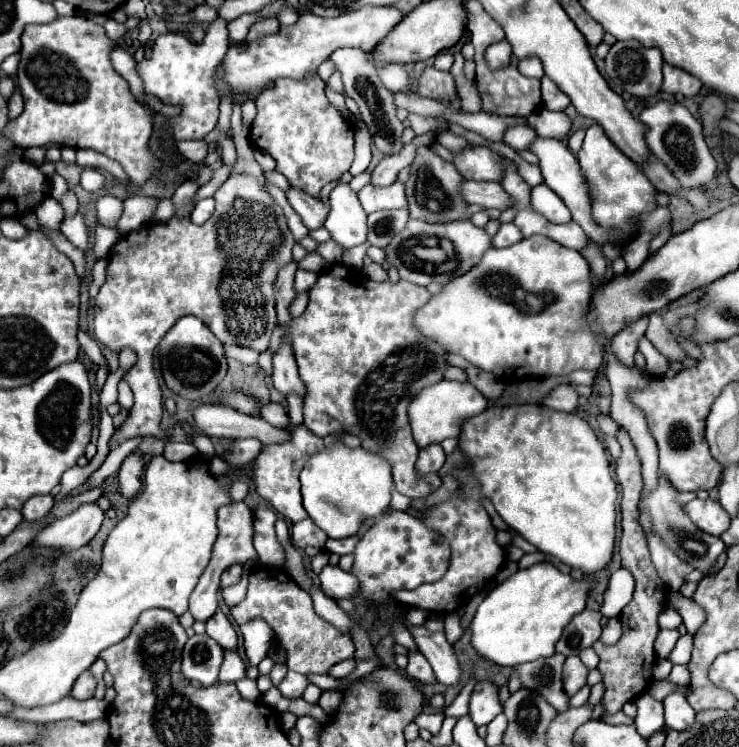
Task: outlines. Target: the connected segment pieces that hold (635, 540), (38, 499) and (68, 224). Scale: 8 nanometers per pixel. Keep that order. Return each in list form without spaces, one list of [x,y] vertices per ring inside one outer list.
[[[618,426],[618,434],[616,434],[620,446],[622,446],[622,454],[616,460],[616,478],[618,484],[622,486],[622,502],[620,502],[620,512],[622,512],[622,540],[620,540],[620,556],[622,556],[622,568],[630,570],[634,580],[636,580],[636,588],[634,588],[634,598],[628,602],[628,606],[622,608],[618,620],[622,622],[622,638],[614,644],[614,646],[604,646],[602,642],[594,644],[596,654],[600,656],[600,664],[598,670],[604,676],[604,684],[606,684],[606,692],[604,692],[604,706],[606,712],[618,712],[622,710],[622,704],[636,698],[638,694],[644,692],[644,688],[648,688],[648,684],[652,682],[652,668],[656,662],[656,654],[654,654],[654,640],[660,632],[658,628],[658,614],[664,610],[664,584],[660,582],[656,568],[652,566],[650,560],[650,550],[648,550],[648,542],[646,542],[646,534],[642,530],[642,526],[638,524],[638,512],[636,512],[636,504],[640,500],[640,492],[642,492],[642,470],[640,470],[640,458],[638,452],[628,436],[628,432]]]
[[[46,494],[46,496],[32,496],[26,504],[24,504],[24,508],[22,508],[22,516],[24,516],[24,520],[28,520],[28,522],[38,522],[38,520],[42,520],[50,510],[52,510],[52,506],[54,506],[54,498],[52,498],[52,494]]]
[[[64,218],[62,220],[64,236],[74,244],[74,248],[86,252],[90,248],[90,230],[84,224],[84,218]]]

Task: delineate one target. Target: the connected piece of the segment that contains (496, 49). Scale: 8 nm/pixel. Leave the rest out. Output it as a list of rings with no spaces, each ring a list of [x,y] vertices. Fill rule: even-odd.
[[[500,40],[500,42],[490,44],[486,48],[486,64],[490,68],[504,68],[504,66],[508,66],[510,56],[512,56],[512,48],[510,48],[508,40]]]

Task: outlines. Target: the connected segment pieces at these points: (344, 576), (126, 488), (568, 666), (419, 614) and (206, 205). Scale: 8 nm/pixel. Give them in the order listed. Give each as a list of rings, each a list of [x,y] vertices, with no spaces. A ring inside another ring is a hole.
[[[326,566],[320,576],[320,588],[322,592],[332,600],[352,598],[358,592],[358,580],[352,572],[344,572],[338,566]]]
[[[132,452],[120,468],[120,492],[124,498],[132,500],[140,486],[142,486],[142,472],[144,472],[144,460],[140,452]]]
[[[568,656],[564,662],[564,674],[562,674],[564,690],[570,696],[574,696],[586,684],[586,676],[588,676],[588,668],[584,666],[584,662],[578,656]]]
[[[408,608],[408,618],[406,624],[424,624],[428,618],[428,612],[422,608]]]
[[[204,198],[204,200],[196,202],[190,220],[192,220],[194,224],[204,224],[204,222],[212,216],[212,210],[214,210],[214,198]]]

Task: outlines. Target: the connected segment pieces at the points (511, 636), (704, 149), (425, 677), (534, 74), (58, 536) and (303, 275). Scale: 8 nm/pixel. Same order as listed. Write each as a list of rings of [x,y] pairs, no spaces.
[[[548,562],[518,570],[498,584],[478,606],[470,624],[472,648],[500,666],[516,666],[552,656],[564,626],[586,606],[588,590],[590,582],[576,582],[570,574],[562,574]]]
[[[656,100],[646,104],[640,110],[638,116],[642,122],[648,126],[646,142],[656,158],[660,158],[672,174],[680,180],[684,188],[696,188],[696,186],[706,186],[716,170],[716,160],[712,158],[704,134],[702,134],[702,124],[690,114],[690,110],[678,102],[666,102],[666,100]]]
[[[408,650],[408,666],[406,666],[406,674],[412,680],[420,680],[420,682],[436,682],[434,672],[428,664],[428,660],[418,652],[418,650]]]
[[[538,58],[520,60],[520,62],[518,62],[518,70],[520,70],[520,74],[526,76],[526,78],[542,78],[542,76],[544,76],[544,70],[542,70]]]
[[[82,504],[72,514],[42,528],[30,546],[74,552],[86,546],[96,536],[102,520],[104,512],[96,504]]]
[[[298,268],[298,272],[296,272],[296,282],[294,282],[296,292],[310,290],[310,288],[314,286],[316,278],[318,278],[318,274],[316,274],[316,272],[310,272],[310,270],[300,270],[300,268]]]

